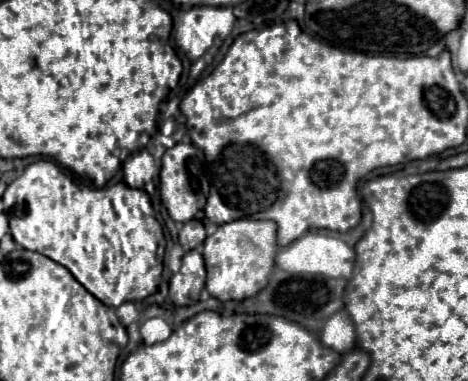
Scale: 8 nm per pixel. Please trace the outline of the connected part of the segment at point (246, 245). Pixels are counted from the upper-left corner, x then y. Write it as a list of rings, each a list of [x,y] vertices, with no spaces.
[[[237,219],[219,225],[213,235],[205,239],[203,259],[207,269],[207,291],[219,301],[243,301],[257,295],[269,281],[275,267],[277,225],[273,221]]]

